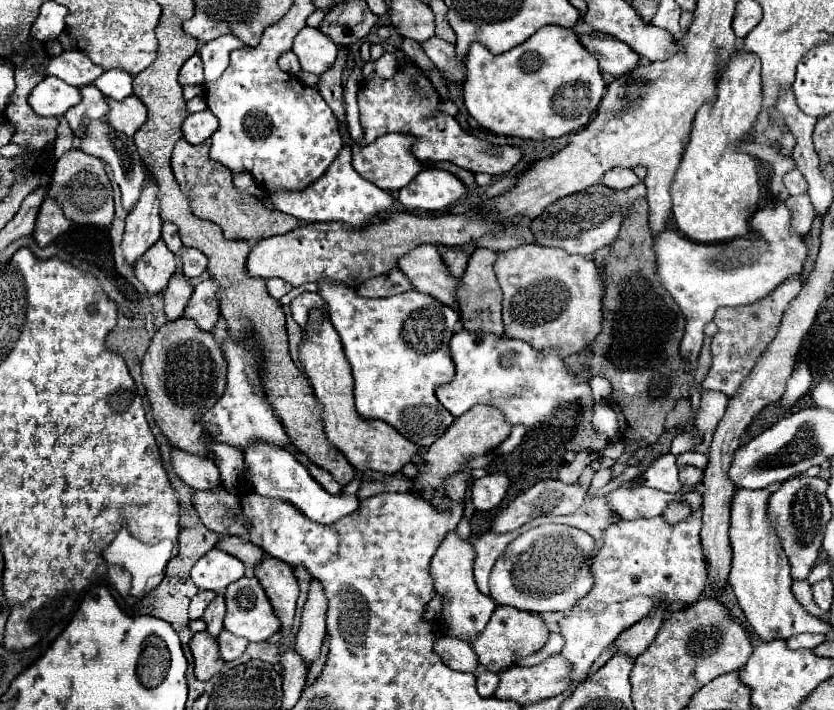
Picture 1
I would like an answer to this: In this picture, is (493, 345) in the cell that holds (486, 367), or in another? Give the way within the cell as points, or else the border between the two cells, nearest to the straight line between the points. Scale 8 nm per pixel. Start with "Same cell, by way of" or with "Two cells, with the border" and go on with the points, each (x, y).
Same cell, by way of (485, 355)

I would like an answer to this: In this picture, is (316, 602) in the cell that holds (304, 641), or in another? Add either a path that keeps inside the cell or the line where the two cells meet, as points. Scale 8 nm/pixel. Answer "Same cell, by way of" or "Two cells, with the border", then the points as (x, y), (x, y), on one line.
Same cell, by way of (308, 622)

